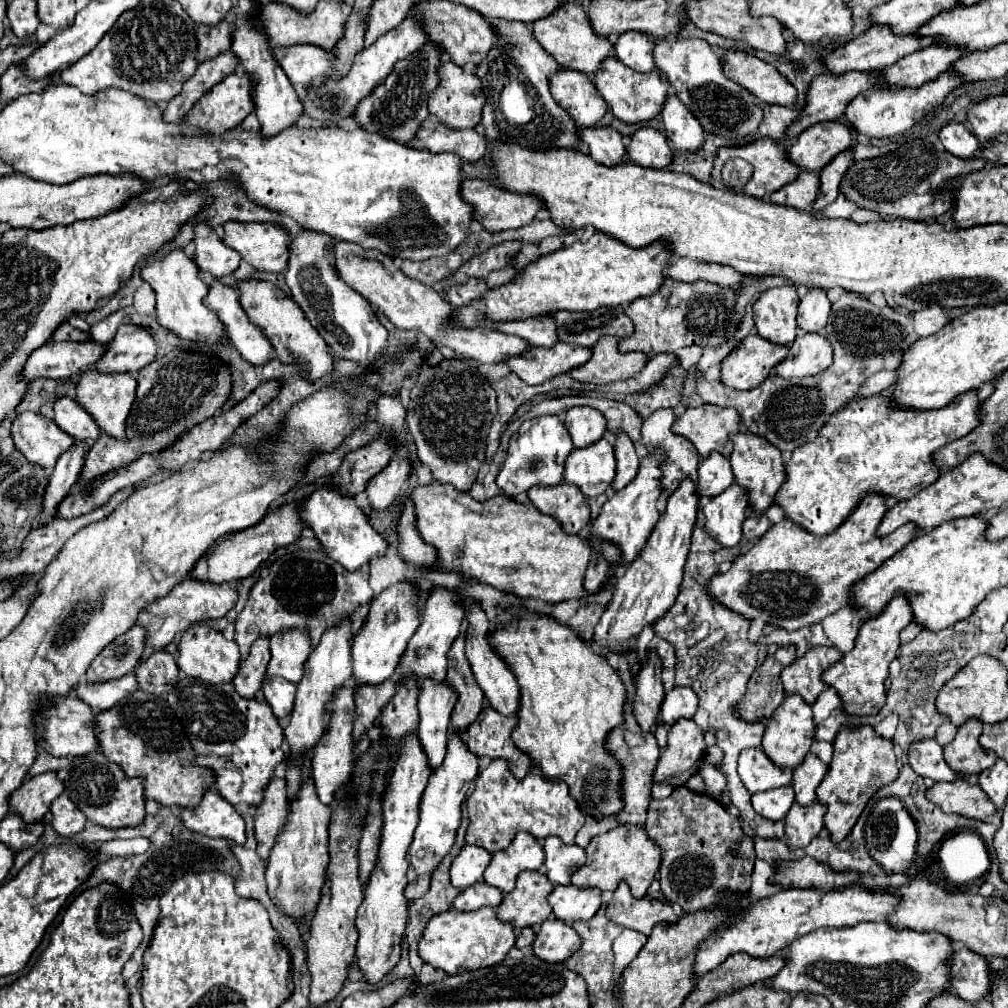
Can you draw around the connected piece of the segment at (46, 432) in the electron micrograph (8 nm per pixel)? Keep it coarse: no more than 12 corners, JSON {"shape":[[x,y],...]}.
{"shape":[[31,411],[11,437],[27,461],[53,469],[75,439]]}

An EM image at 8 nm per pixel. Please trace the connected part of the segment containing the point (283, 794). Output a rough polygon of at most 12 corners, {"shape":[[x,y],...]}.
{"shape":[[271,777],[255,811],[265,861],[287,817],[283,777]]}

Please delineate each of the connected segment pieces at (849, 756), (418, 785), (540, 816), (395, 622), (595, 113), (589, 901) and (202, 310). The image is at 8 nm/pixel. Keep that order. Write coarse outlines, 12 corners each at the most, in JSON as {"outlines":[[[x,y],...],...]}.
{"outlines":[[[843,727],[817,787],[833,843],[895,781],[893,743]],[[403,739],[383,797],[379,863],[357,911],[357,967],[401,957],[407,849],[431,767]],[[505,759],[467,797],[465,841],[489,853],[519,831],[575,843],[583,813],[567,783]],[[415,583],[373,597],[353,639],[353,681],[393,675],[419,627]],[[561,69],[551,95],[577,127],[595,125],[607,103],[591,77]],[[557,885],[547,899],[563,923],[587,921],[601,891]],[[183,249],[141,269],[157,321],[183,339],[217,343],[221,321]]]}

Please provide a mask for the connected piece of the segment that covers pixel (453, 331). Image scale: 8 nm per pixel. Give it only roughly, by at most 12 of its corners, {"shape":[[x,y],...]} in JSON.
{"shape":[[337,241],[335,267],[395,327],[497,365],[531,345],[449,323],[451,305],[389,255]]}

